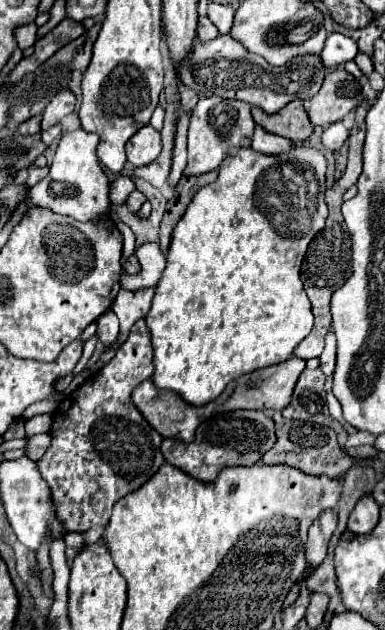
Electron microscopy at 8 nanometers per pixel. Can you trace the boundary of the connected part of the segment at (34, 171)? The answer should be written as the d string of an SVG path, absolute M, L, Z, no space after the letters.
M31 166L29 168L29 178L27 178L27 186L31 188L31 186L35 186L37 182L41 182L45 176L49 174L49 168L47 166L42 168L37 168L37 166Z

